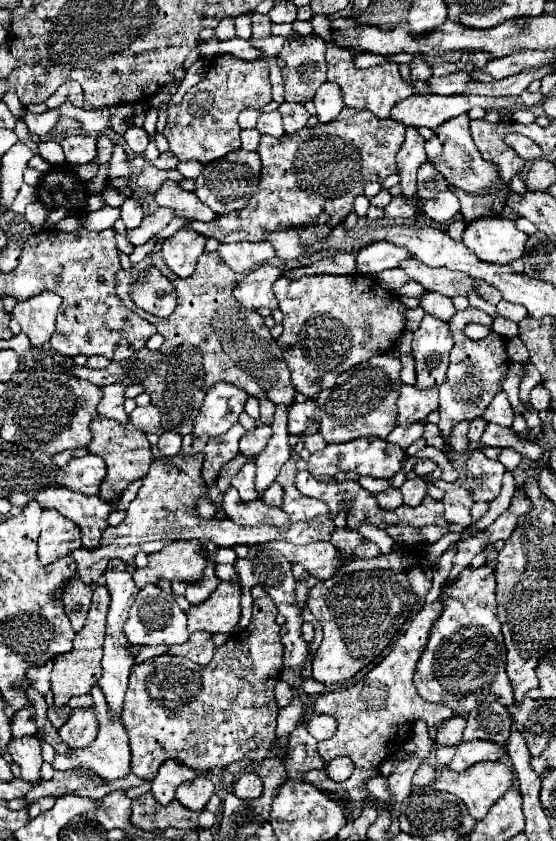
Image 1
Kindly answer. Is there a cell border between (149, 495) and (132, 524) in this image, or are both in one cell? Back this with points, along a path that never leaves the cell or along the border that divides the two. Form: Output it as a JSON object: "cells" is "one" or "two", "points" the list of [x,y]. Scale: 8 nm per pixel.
{"cells":"one","points":[[137,518]]}

